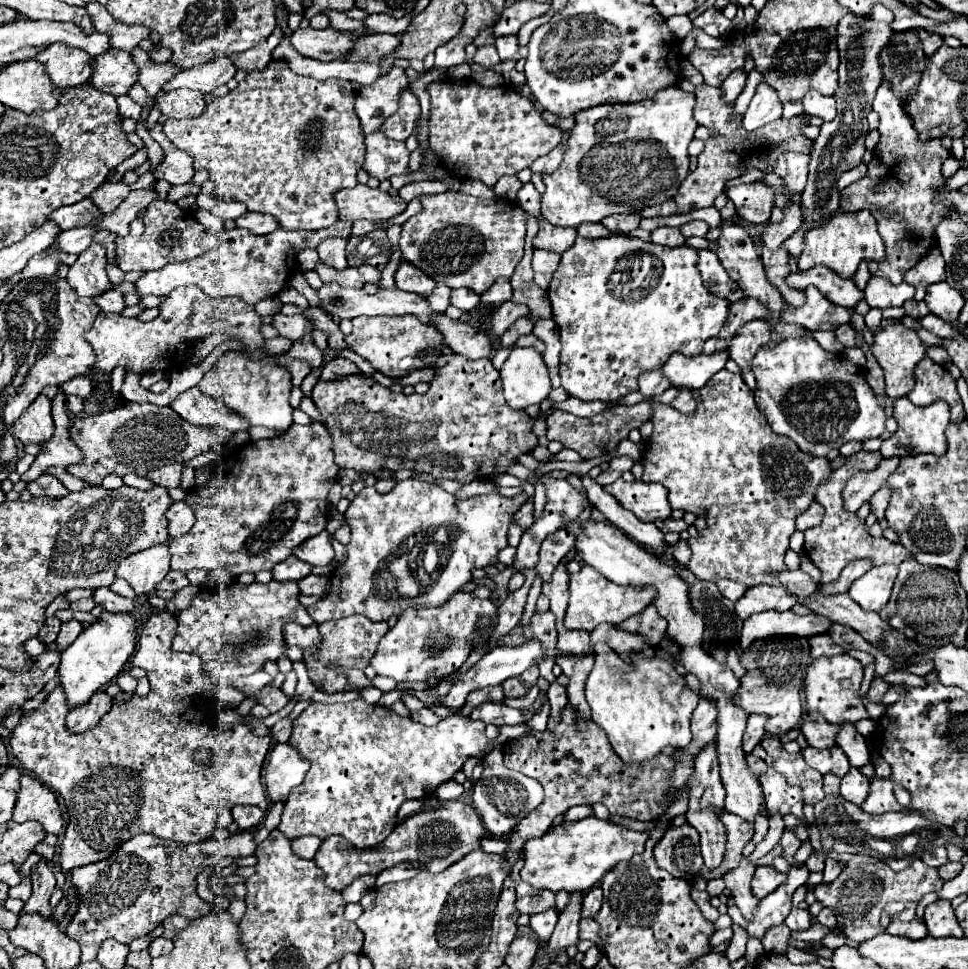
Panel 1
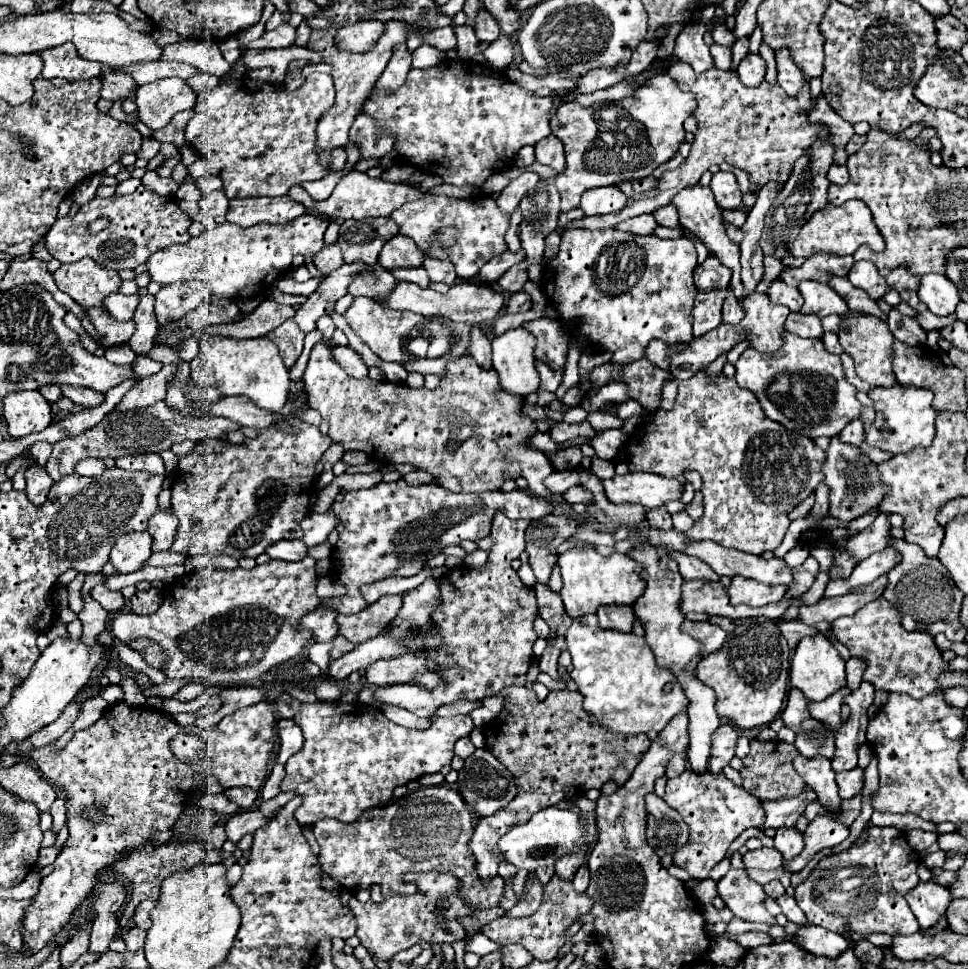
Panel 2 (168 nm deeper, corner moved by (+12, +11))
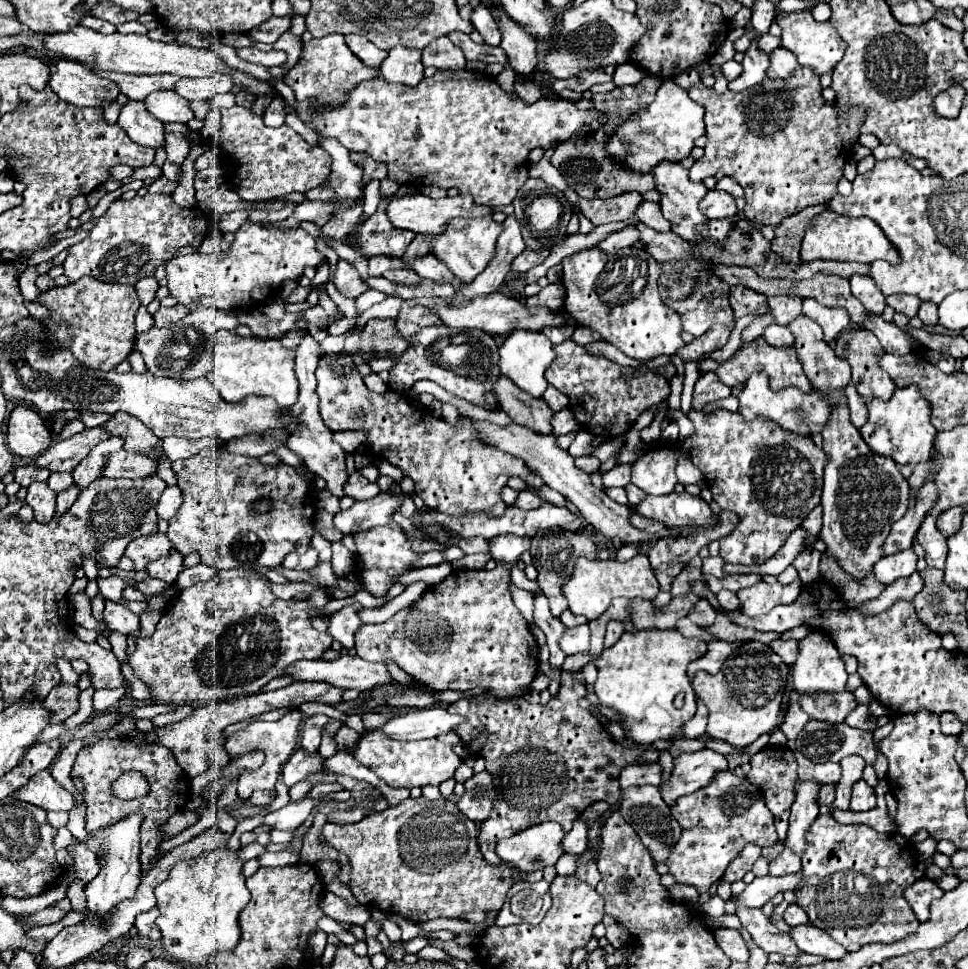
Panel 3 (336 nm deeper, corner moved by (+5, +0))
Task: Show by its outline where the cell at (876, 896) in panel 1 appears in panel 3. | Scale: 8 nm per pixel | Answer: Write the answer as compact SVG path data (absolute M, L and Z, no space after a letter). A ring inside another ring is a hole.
M819 815L809 827L805 857L801 857L805 881L801 883L799 907L809 915L815 927L827 931L847 951L857 951L865 943L895 943L913 935L919 927L919 921L903 897L903 891L917 881L913 877L917 861L909 849L909 841L899 833L877 833L867 825L839 825L831 815ZM853 893L859 895L853 897ZM861 905L863 913L851 911Z

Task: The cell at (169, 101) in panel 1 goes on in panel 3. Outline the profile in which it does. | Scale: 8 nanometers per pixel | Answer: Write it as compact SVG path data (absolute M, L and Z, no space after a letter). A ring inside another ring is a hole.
M153 91L145 99L145 107L161 123L187 123L195 117L189 107L189 101L175 91Z

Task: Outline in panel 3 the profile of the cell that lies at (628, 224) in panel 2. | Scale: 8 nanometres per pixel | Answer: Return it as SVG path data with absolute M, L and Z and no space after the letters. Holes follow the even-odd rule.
M629 227L629 229L621 229L621 231L609 235L607 241L601 241L599 249L607 251L607 253L617 253L619 249L623 249L623 247L631 247L631 245L635 245L637 241L641 241L641 233L639 233L639 229Z

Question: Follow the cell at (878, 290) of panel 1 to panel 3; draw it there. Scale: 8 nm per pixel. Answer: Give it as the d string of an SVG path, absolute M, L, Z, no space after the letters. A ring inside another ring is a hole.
M853 275L849 281L851 281L853 295L865 305L865 309L881 315L883 309L887 307L887 303L885 303L885 295L877 289L875 281L865 275Z

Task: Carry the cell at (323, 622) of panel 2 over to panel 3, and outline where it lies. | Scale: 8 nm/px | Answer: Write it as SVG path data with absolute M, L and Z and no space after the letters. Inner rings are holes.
M359 603L355 605L347 605L339 611L335 611L329 617L329 633L333 639L337 639L345 649L353 647L353 635L361 625L361 619L357 617L357 609L361 609Z

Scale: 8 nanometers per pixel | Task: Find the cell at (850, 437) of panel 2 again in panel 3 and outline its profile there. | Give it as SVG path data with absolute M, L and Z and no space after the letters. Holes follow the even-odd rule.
M853 381L847 383L847 405L849 405L849 411L851 411L851 423L857 429L861 429L867 421L867 405L865 405L863 397L855 391Z

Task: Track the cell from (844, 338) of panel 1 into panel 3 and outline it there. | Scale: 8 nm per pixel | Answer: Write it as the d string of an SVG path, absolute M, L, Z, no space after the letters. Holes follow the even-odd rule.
M777 323L769 325L769 329L765 329L763 337L771 345L791 345L791 347L795 345L795 337L791 335L791 331L787 327L783 327L783 325L777 325Z

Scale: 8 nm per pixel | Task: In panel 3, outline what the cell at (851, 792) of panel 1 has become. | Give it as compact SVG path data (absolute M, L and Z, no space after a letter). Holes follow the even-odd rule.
M859 779L853 785L853 795L851 795L851 809L853 811L869 811L875 807L875 789L869 787L863 779Z

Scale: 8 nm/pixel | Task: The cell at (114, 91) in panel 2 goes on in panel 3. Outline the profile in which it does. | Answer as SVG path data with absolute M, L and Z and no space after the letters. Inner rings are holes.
M129 101L127 105L123 105L121 113L119 113L119 125L127 131L127 135L141 143L141 145L149 145L149 147L163 147L165 145L165 137L163 137L163 123L153 119L143 101Z

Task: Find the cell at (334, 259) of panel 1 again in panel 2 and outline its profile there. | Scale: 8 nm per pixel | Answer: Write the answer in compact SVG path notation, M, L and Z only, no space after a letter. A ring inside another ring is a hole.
M338 244L324 246L324 248L314 256L314 264L316 264L316 268L318 268L324 276L330 274L332 270L336 270L338 266L342 266L344 260L342 260L340 246L338 246Z

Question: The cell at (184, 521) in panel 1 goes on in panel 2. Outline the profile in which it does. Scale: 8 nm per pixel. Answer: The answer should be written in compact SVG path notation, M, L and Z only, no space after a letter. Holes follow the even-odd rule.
M158 510L148 524L148 532L152 536L152 552L168 550L174 542L174 532L178 526L178 518L168 510Z

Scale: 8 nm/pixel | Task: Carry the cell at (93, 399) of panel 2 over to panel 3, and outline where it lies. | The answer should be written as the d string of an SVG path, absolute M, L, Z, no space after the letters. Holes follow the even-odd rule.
M113 413L109 421L101 425L105 431L125 437L123 449L129 453L147 453L151 455L151 447L159 443L159 439L141 423L137 417L129 413Z

